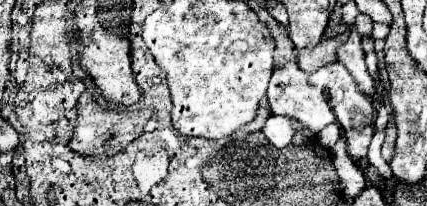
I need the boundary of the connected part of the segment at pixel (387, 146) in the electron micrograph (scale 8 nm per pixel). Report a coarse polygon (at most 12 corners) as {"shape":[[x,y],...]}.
{"shape":[[386,128],[382,156],[392,160],[396,148],[396,128]]}

